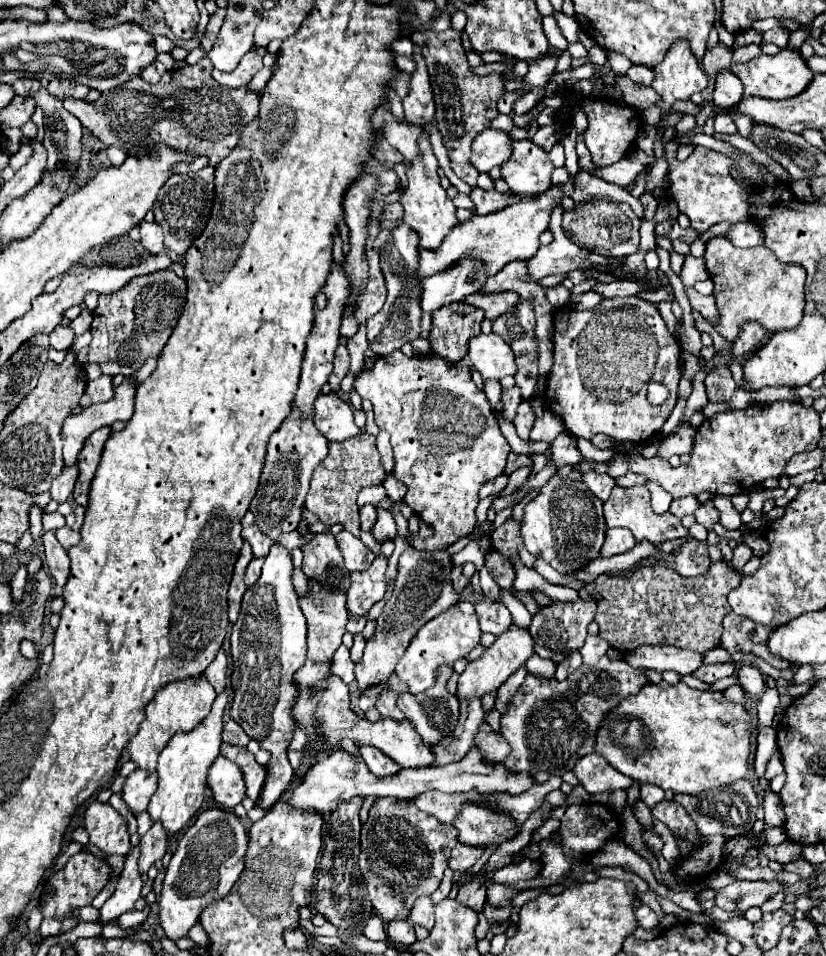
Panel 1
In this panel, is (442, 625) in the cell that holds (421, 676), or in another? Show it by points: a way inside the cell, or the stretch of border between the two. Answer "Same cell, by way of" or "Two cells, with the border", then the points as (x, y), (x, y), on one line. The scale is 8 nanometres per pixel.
Same cell, by way of (432, 651)

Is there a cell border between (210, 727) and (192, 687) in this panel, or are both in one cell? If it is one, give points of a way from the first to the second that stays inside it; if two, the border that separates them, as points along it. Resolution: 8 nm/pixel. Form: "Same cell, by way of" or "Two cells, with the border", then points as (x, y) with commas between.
Two cells, with the border (162, 752), (168, 741), (178, 731), (193, 731), (202, 723), (204, 717), (207, 717), (211, 711), (212, 703), (216, 699), (217, 694)

